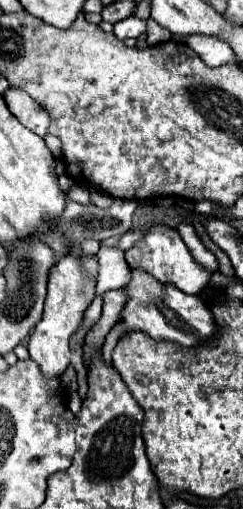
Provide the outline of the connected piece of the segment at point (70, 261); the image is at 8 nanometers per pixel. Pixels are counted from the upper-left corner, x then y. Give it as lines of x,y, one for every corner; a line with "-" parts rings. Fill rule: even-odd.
78,254
64,256
60,262
56,262
50,268
42,320
36,324
36,328
30,336
30,342
28,342
30,358
40,366
40,372
46,378
58,378
70,366
70,346
68,346
68,342
70,342
70,336
82,324
82,314
94,298
94,288
96,288
96,282
88,280
82,274
82,260
80,260

